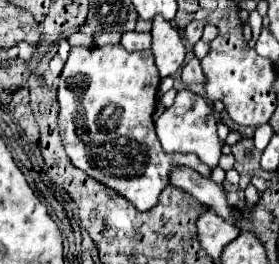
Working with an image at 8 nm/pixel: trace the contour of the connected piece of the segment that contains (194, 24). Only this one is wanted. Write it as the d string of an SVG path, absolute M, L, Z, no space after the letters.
M192 20L192 22L186 26L186 30L184 30L186 40L188 40L190 44L196 44L196 42L200 40L200 36L202 36L202 28L204 28L204 22Z

